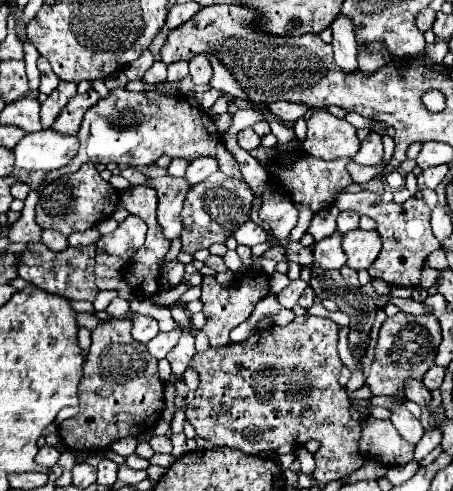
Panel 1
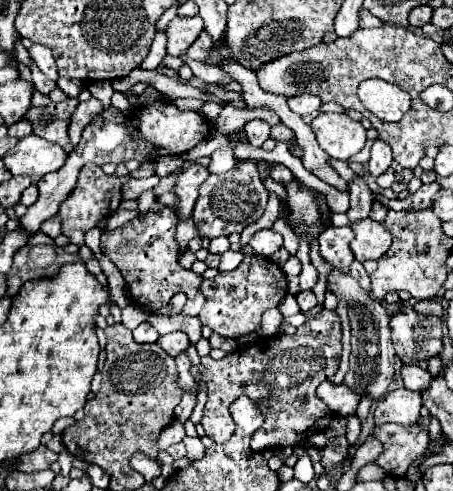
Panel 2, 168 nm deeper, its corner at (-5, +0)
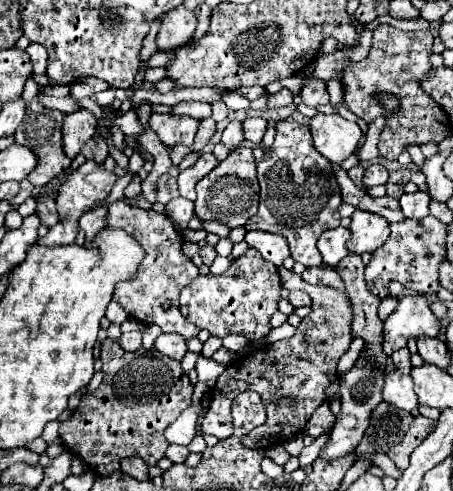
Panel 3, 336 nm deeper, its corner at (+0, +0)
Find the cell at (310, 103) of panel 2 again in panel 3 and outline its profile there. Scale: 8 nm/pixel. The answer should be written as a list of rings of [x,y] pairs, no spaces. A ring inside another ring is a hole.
[[[315,80],[315,82],[309,82],[303,90],[301,90],[301,104],[305,106],[323,106],[329,102],[329,94],[327,94],[327,88],[325,88],[325,82],[323,80]]]

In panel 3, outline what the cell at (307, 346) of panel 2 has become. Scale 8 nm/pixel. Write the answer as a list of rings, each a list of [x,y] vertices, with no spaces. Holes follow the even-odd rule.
[[[279,266],[279,276],[285,288],[299,288],[311,296],[313,300],[311,314],[301,320],[293,338],[267,344],[259,350],[251,350],[247,356],[241,356],[245,360],[237,360],[229,364],[225,372],[217,378],[217,384],[213,388],[213,400],[201,422],[201,428],[205,434],[217,436],[219,440],[231,436],[233,398],[243,390],[259,392],[263,406],[267,410],[267,420],[263,426],[255,428],[253,432],[241,438],[241,442],[253,450],[259,450],[259,448],[267,450],[291,440],[291,436],[301,434],[311,414],[323,404],[325,386],[337,376],[337,362],[349,350],[349,344],[353,340],[351,336],[353,310],[347,294],[335,292],[335,288],[329,288],[329,286],[309,286],[303,282],[299,274],[287,270],[285,266]],[[281,352],[289,352],[293,362],[291,372],[281,374]]]

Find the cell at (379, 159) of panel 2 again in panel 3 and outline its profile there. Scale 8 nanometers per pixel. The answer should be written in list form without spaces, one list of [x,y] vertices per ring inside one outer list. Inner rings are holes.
[[[371,164],[371,166],[367,166],[365,176],[363,176],[363,184],[367,188],[375,186],[375,184],[387,184],[387,180],[389,180],[389,172],[385,170],[383,164]]]

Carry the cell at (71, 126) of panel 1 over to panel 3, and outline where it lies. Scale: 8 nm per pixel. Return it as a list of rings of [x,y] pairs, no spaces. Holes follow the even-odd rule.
[[[79,108],[73,114],[67,114],[63,120],[63,148],[67,156],[73,156],[81,150],[81,146],[97,132],[97,118],[85,110]]]

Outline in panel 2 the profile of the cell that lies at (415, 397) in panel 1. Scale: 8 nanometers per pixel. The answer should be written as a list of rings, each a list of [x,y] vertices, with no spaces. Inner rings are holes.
[[[402,364],[402,370],[400,370],[400,376],[404,380],[404,386],[408,390],[414,390],[414,392],[420,392],[422,388],[426,388],[432,380],[432,376],[422,370],[418,364]]]

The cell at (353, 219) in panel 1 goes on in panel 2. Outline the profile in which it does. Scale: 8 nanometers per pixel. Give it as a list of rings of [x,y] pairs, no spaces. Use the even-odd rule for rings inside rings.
[[[354,178],[350,180],[350,210],[348,210],[348,218],[350,222],[362,220],[370,214],[370,206],[372,206],[372,190],[368,188],[364,178]]]

